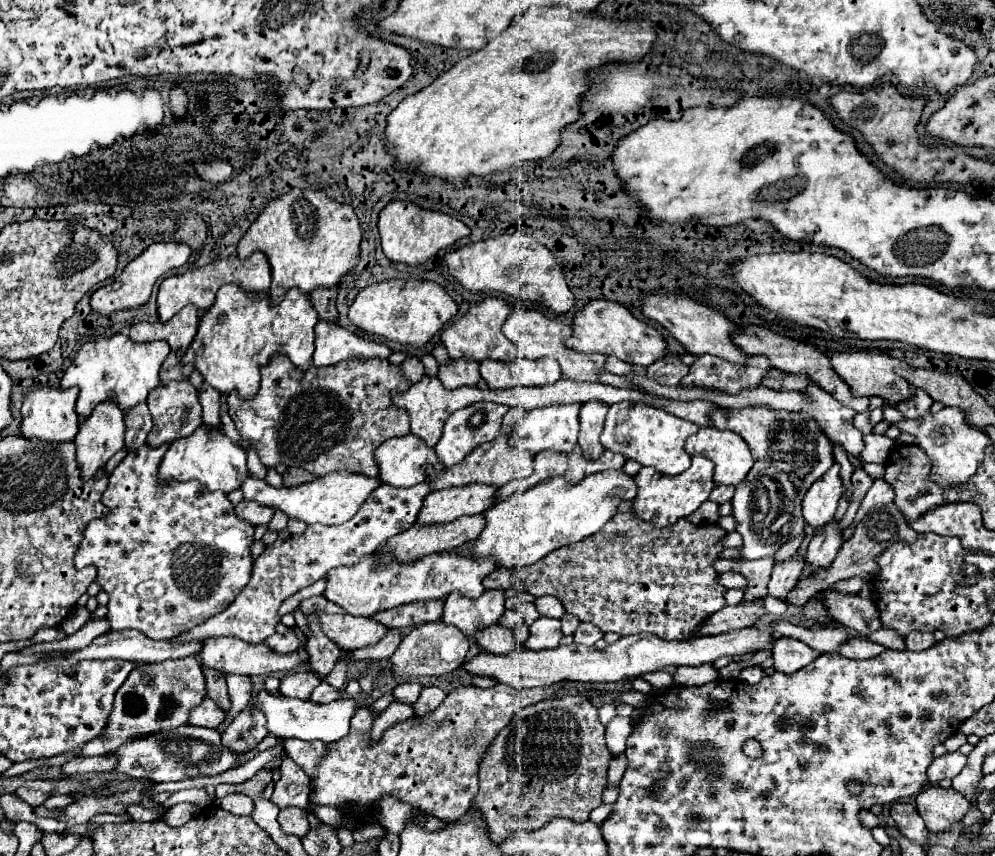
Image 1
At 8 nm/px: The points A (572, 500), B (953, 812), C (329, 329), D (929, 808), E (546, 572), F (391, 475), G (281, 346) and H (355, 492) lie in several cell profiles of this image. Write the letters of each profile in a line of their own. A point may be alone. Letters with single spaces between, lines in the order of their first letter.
A
B D
C
E
F
G
H

